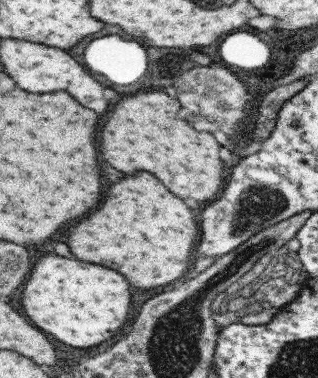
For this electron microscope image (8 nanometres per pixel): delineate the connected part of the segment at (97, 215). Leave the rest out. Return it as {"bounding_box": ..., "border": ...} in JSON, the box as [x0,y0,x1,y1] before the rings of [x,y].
{"bounding_box":[67,172,199,290],"border":[[[141,172],[137,176],[133,176],[133,174],[125,176],[117,182],[113,182],[111,186],[107,186],[105,198],[97,206],[97,210],[91,212],[87,218],[77,220],[69,228],[67,246],[71,248],[71,252],[77,260],[109,266],[109,268],[121,272],[133,286],[151,290],[157,286],[165,287],[165,284],[183,276],[183,272],[189,268],[191,244],[195,244],[199,232],[191,208],[181,198],[171,194],[163,186],[163,182],[159,182],[153,174]]]}

